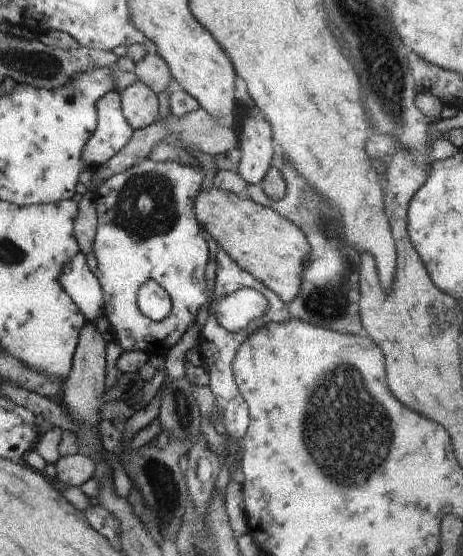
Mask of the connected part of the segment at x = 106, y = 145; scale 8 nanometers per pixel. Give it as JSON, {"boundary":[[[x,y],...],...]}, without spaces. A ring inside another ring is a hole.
{"boundary":[[[112,90],[97,104],[97,127],[81,152],[82,162],[90,169],[120,152],[128,144],[134,131],[121,111],[120,93]]]}

